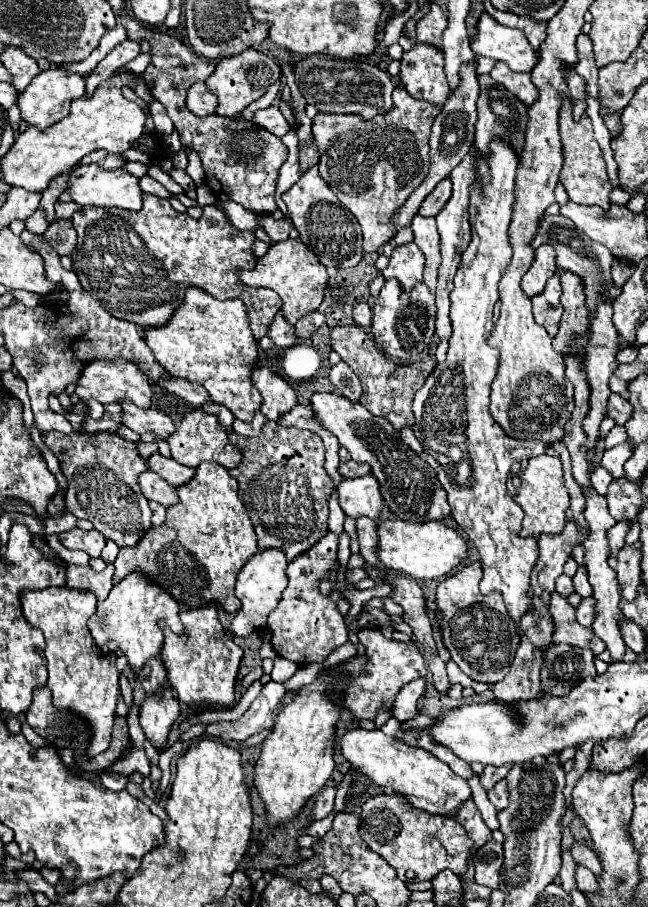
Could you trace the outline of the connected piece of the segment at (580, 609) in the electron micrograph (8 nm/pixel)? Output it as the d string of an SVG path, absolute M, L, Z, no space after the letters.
M592 597L582 599L582 601L580 601L580 605L576 607L576 617L578 617L578 621L580 621L582 625L586 625L586 627L590 627L590 625L592 625L592 607L594 607Z

